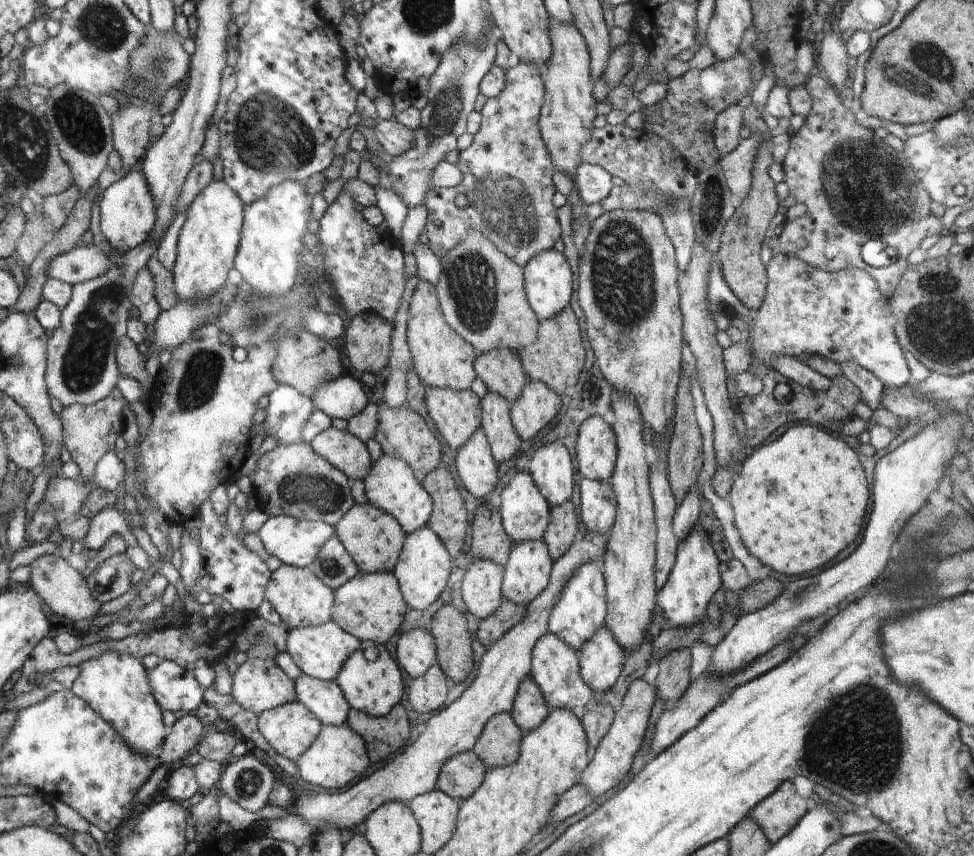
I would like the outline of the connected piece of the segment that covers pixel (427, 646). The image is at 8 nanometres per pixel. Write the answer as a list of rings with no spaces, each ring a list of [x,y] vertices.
[[[414,628],[403,632],[396,642],[399,666],[404,667],[412,678],[424,676],[430,666],[437,664],[437,646],[431,631]]]

